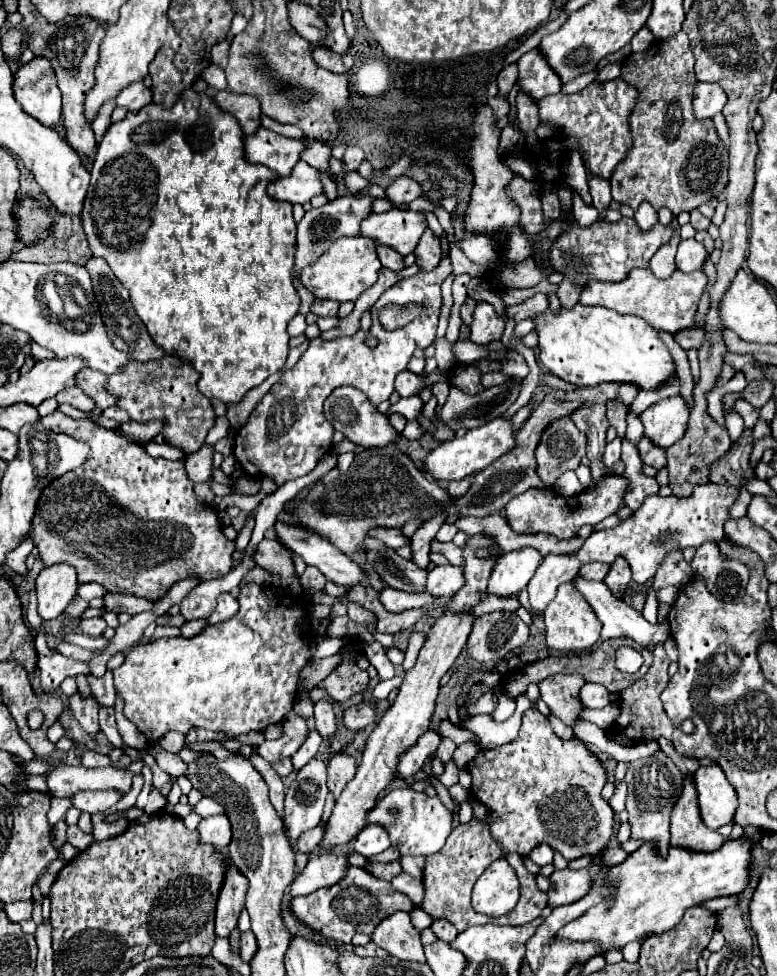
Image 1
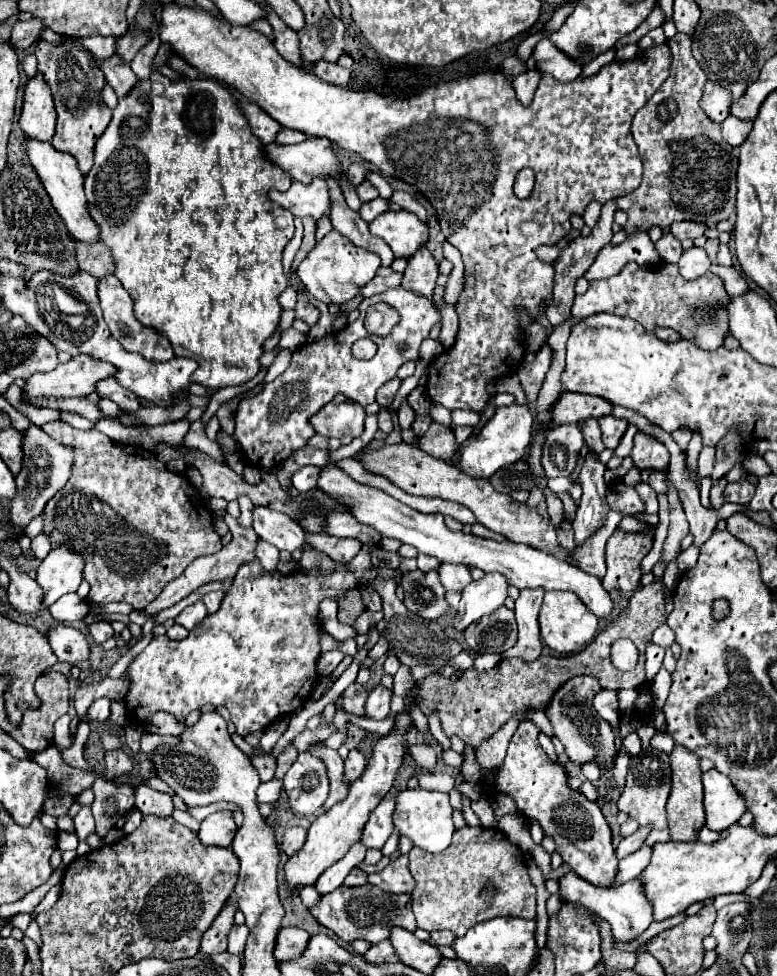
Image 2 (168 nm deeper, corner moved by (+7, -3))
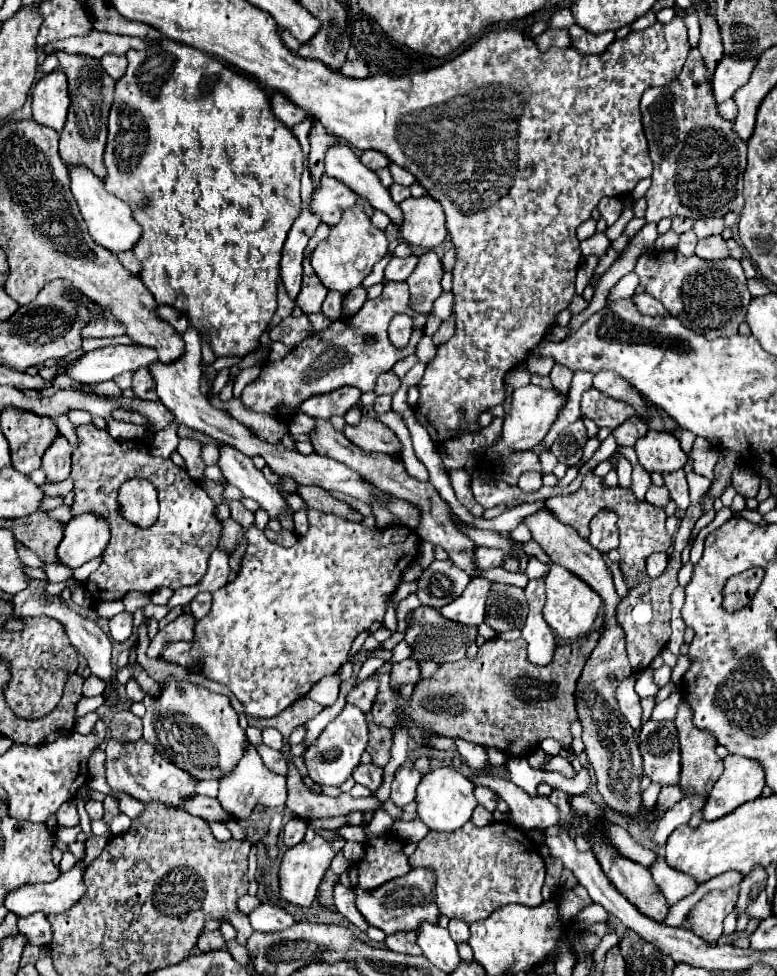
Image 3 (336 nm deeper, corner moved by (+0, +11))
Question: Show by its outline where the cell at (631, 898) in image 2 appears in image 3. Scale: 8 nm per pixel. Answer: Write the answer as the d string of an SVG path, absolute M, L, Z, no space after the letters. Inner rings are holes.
M658 855L648 869L652 873L654 883L662 891L664 899L670 903L678 903L698 887L698 883L692 877L686 877L684 873L676 873L676 869L668 867L662 855Z

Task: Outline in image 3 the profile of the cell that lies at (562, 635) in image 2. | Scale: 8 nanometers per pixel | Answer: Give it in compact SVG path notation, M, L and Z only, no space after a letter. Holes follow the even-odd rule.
M531 540L526 543L518 543L518 549L522 547L527 555L536 556L538 560L550 565L550 573L546 575L546 605L544 605L544 619L546 623L552 627L552 631L564 639L564 641L574 641L578 637L584 637L586 633L590 633L592 623L602 607L602 599L600 595L586 585L584 581L580 581L580 577L576 577L574 573L568 573L568 569L560 567L560 565L551 561L546 553L542 550L536 541Z

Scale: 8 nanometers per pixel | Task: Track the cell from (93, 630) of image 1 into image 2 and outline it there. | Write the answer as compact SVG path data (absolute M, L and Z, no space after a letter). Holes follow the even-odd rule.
M95 623L89 627L89 633L97 643L105 643L107 639L111 639L115 635L111 623Z

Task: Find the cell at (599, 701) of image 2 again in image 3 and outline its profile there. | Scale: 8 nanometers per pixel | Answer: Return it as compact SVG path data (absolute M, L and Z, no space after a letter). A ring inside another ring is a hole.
M626 677L618 689L616 689L616 701L622 711L622 715L628 719L632 729L640 729L640 717L642 717L642 707L640 707L640 697L634 691L634 679Z

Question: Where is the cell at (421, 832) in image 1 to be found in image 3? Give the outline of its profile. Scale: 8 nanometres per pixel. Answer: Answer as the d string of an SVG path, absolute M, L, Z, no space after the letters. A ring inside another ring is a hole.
M440 767L432 769L428 775L422 777L418 789L416 789L416 805L418 805L418 817L422 823L428 825L428 829L434 831L456 831L466 821L470 821L474 807L478 805L472 793L474 785L454 767Z

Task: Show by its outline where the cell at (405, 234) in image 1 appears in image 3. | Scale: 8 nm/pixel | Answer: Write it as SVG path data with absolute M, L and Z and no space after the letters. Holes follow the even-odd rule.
M424 195L424 197L418 197L418 199L408 197L406 201L400 203L400 209L404 213L404 219L398 225L398 231L400 231L400 237L408 245L422 245L424 249L434 249L444 241L444 237L446 237L446 217L444 217L440 203L434 201L430 195Z

